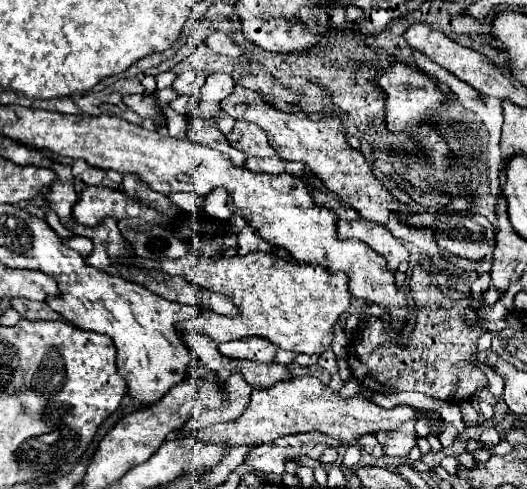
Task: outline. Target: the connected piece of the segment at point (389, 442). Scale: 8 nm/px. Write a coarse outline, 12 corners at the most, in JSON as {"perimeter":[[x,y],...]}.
{"perimeter":[[416,421],[396,433],[376,433],[386,455],[408,455],[416,445]]}

